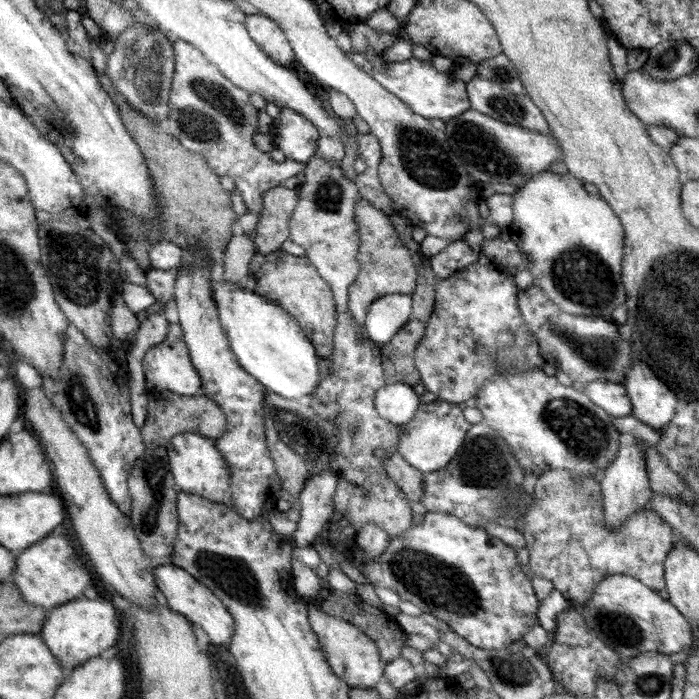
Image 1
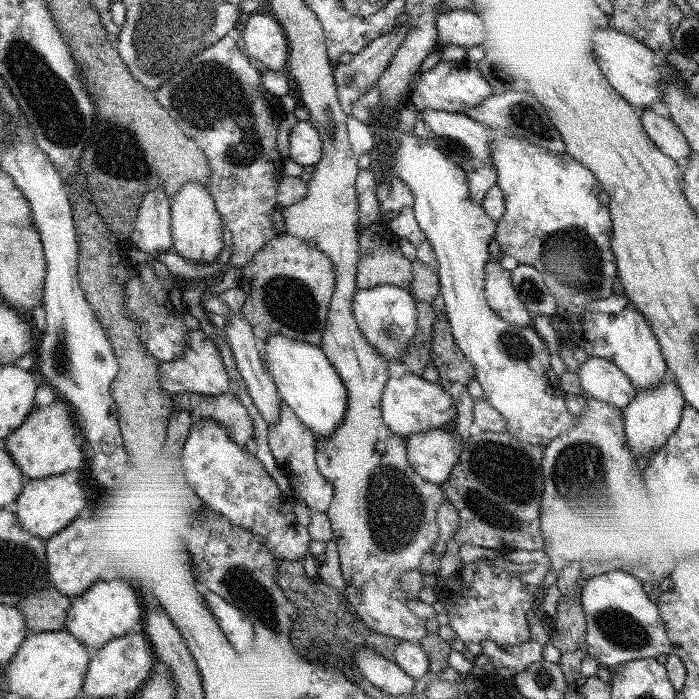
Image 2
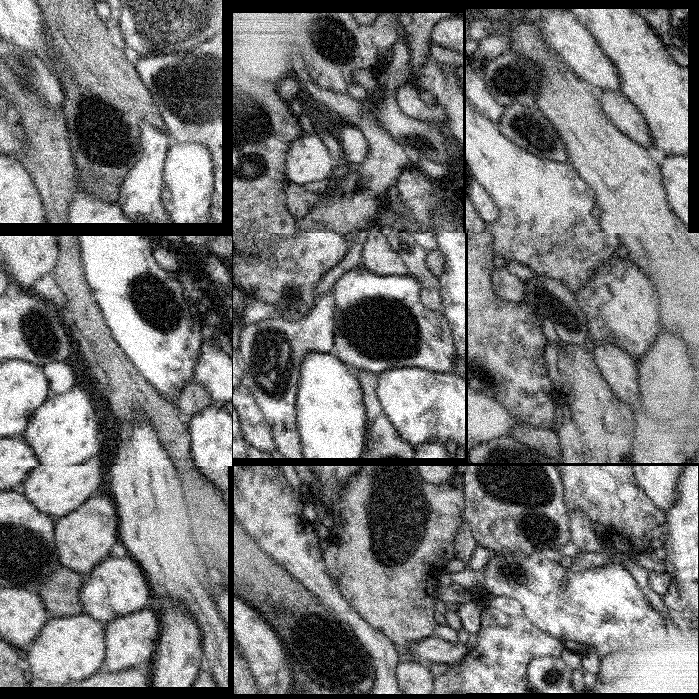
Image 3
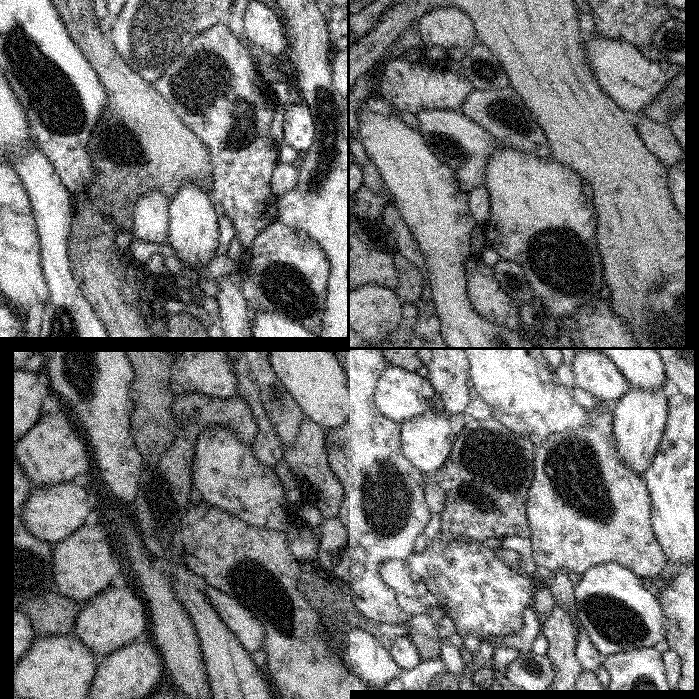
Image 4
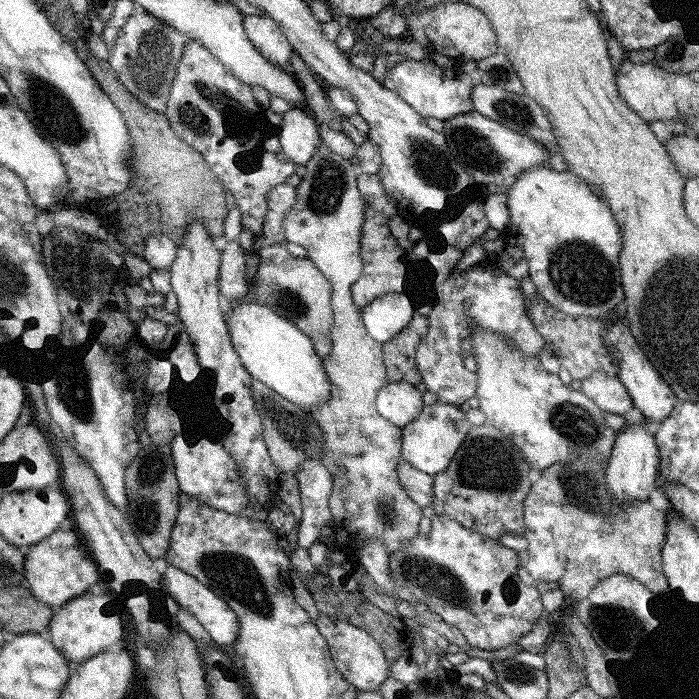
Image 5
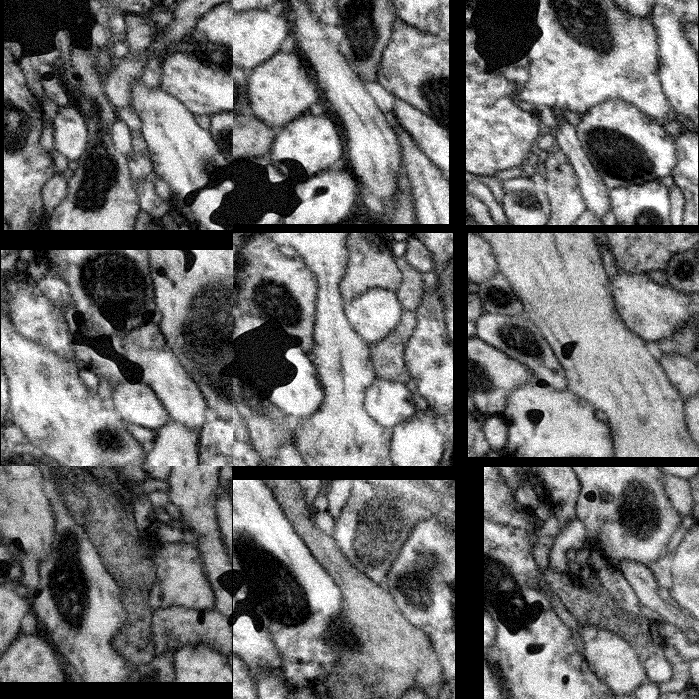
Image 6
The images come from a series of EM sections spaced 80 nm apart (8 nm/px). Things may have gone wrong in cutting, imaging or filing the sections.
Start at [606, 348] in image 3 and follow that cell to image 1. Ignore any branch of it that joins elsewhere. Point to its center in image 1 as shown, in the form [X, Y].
[611, 397]

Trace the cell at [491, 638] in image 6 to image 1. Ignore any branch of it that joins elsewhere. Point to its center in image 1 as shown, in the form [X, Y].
[184, 593]

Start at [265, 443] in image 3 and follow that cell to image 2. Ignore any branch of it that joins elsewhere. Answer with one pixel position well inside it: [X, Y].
[226, 409]

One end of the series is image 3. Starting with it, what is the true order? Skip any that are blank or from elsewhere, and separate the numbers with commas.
3, 2, 4, 6, 5, 1

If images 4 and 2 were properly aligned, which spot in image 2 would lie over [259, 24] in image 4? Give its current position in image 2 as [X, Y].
[262, 37]

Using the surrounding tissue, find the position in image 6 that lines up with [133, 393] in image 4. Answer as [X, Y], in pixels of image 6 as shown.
[117, 607]

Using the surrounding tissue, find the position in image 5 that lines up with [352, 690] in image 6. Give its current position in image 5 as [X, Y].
[130, 211]

